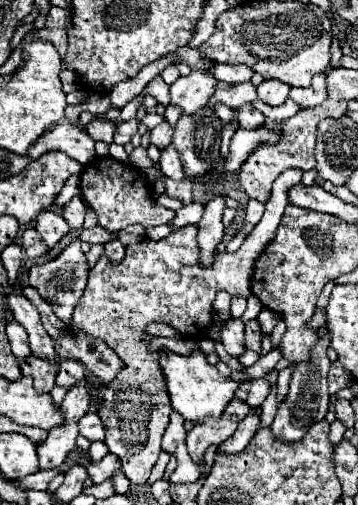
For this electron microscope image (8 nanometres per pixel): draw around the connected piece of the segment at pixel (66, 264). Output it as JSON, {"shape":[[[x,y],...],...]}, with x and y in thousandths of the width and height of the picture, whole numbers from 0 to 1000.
{"shape":[[[207,473],[156,513],[145,517],[128,517],[117,525],[95,525],[84,537],[78,537],[78,556],[89,568],[106,572],[112,588],[140,596],[145,608],[151,608],[151,620],[162,632],[173,632],[179,640],[196,640],[201,636],[201,616],[207,608],[218,604],[223,588],[235,584],[235,572],[240,572],[240,560],[246,560],[246,541],[251,541],[251,529],[246,529],[246,513],[240,513],[240,501],[229,497],[229,477],[223,473]]]}

